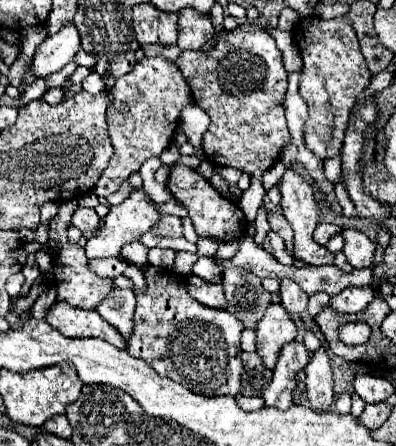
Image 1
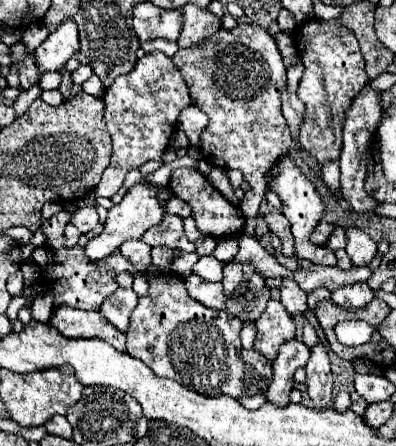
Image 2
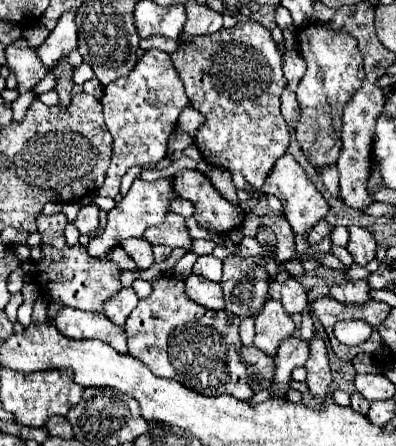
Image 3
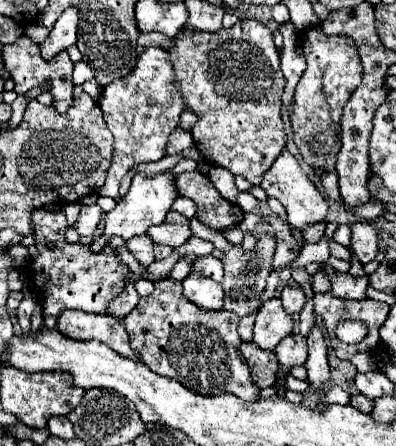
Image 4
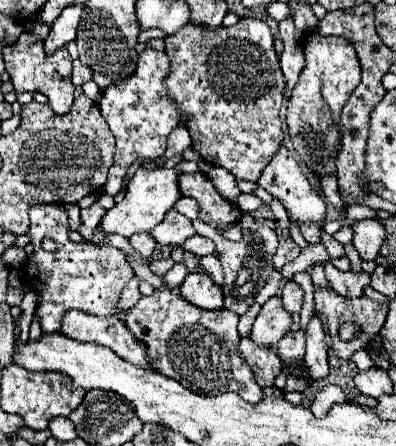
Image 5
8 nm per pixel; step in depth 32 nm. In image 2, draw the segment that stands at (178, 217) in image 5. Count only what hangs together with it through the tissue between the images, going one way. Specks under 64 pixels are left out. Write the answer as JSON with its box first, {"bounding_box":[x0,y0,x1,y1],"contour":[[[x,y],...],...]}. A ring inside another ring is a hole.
{"bounding_box":[142,214,194,252],"contour":[[[166,214],[160,226],[152,226],[148,232],[144,232],[142,240],[150,246],[168,246],[194,252],[194,244],[184,234],[184,220],[176,214]]]}

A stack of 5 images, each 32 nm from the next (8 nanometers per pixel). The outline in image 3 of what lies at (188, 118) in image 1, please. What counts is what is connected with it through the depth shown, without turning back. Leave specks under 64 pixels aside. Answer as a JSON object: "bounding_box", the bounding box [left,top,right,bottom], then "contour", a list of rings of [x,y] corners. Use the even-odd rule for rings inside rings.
{"bounding_box":[178,108,204,138],"contour":[[[186,108],[182,114],[180,114],[180,120],[178,120],[178,128],[182,128],[184,132],[188,132],[192,138],[194,138],[194,130],[204,122],[204,116],[200,112],[196,112],[194,108]]]}

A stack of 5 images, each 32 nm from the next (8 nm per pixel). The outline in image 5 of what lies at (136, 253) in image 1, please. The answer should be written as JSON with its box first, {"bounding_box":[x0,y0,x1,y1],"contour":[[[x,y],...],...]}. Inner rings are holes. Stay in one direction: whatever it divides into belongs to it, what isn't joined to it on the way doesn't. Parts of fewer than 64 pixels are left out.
{"bounding_box":[130,232,156,258],"contour":[[[138,232],[136,236],[130,236],[130,244],[136,252],[140,252],[144,258],[150,258],[156,242],[152,240],[152,236],[148,232]]]}

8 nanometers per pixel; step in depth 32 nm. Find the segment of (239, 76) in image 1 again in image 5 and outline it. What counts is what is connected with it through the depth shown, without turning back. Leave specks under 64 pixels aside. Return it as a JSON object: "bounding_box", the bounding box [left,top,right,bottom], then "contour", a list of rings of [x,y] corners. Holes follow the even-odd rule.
{"bounding_box":[164,18,286,182],"contour":[[[242,18],[228,28],[196,28],[196,24],[186,24],[172,36],[166,36],[164,44],[170,58],[170,72],[164,78],[164,86],[168,88],[168,98],[178,106],[180,118],[188,118],[184,122],[192,138],[192,148],[208,164],[230,170],[236,180],[256,182],[282,142],[278,112],[284,100],[286,78],[280,70],[280,60],[274,52],[274,36],[268,24],[256,18]]]}

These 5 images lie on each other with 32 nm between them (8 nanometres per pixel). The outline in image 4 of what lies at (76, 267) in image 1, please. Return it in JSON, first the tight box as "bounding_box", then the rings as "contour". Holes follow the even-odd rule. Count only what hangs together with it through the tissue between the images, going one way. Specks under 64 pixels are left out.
{"bounding_box":[26,208,130,330],"contour":[[[36,208],[32,212],[32,234],[36,236],[38,256],[30,258],[26,280],[34,286],[40,286],[42,296],[42,318],[48,330],[56,330],[56,320],[64,310],[82,310],[92,314],[108,314],[108,304],[124,290],[126,276],[130,268],[120,260],[114,248],[104,248],[104,252],[92,252],[86,244],[70,244],[66,240],[66,214],[50,208]],[[46,242],[54,242],[54,250],[46,248]]]}

